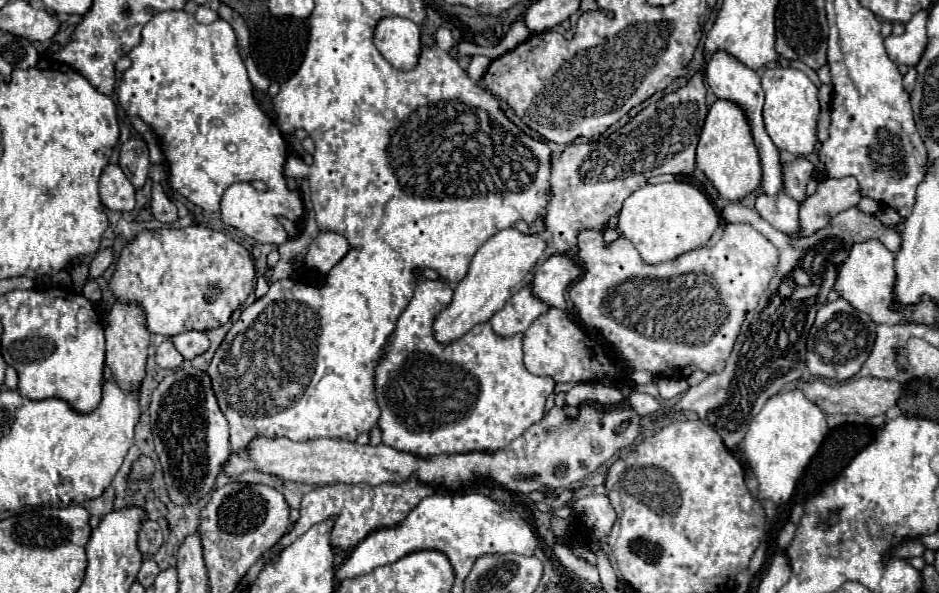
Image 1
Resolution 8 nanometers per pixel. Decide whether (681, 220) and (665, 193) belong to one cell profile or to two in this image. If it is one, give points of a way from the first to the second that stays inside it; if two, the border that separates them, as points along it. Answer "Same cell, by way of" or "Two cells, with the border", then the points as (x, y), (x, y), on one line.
Same cell, by way of (664, 212)

